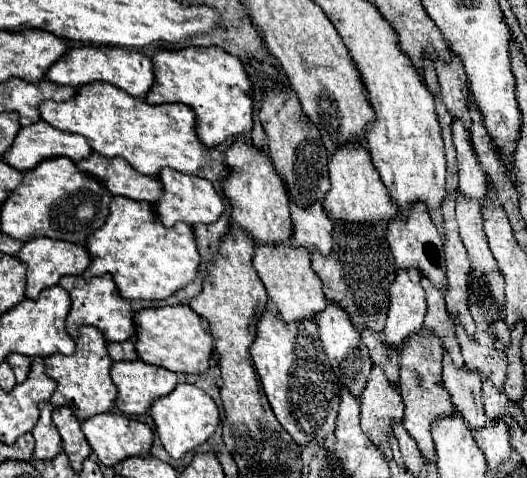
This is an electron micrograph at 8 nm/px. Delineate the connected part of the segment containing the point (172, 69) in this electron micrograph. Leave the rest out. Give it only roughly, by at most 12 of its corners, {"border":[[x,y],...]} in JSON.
{"border":[[222,48],[164,50],[150,104],[196,110],[214,148],[254,128],[252,80]]}

